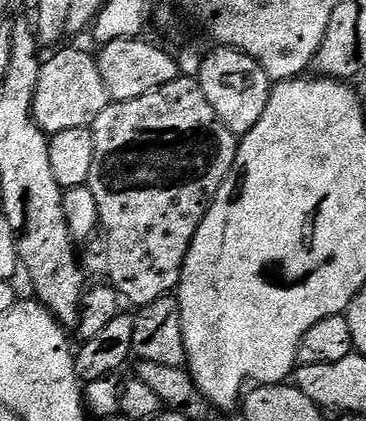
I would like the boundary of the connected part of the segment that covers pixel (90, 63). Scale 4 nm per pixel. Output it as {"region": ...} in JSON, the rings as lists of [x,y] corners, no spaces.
{"region":[[[58,48],[53,51],[54,54],[49,59],[43,61],[40,68],[40,80],[36,84],[36,96],[34,97],[34,119],[38,127],[46,133],[47,136],[53,136],[60,132],[68,132],[72,128],[90,128],[93,127],[96,116],[104,112],[111,104],[111,96],[108,88],[104,86],[104,76],[100,76],[98,59],[93,53],[85,54],[82,50],[62,50]]]}

